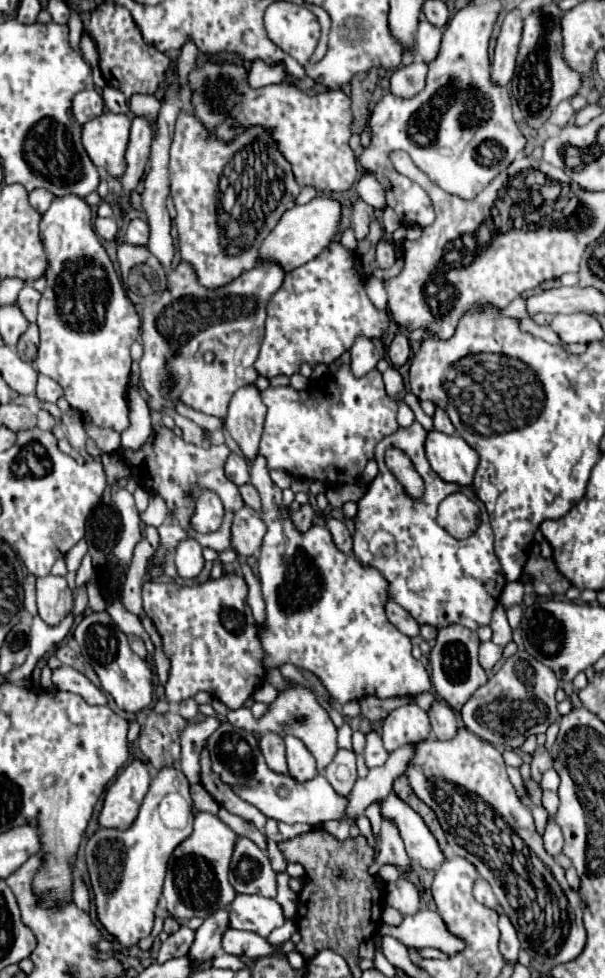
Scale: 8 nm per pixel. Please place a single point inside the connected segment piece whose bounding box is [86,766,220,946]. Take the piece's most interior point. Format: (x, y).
(127, 867)

